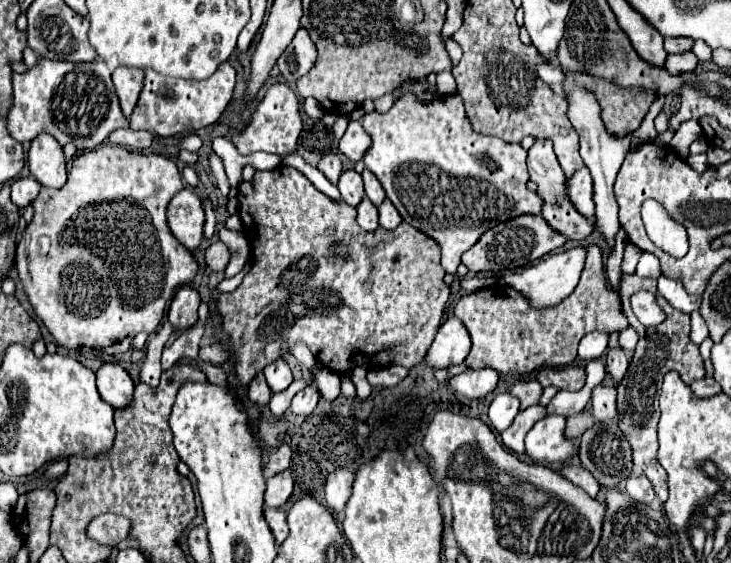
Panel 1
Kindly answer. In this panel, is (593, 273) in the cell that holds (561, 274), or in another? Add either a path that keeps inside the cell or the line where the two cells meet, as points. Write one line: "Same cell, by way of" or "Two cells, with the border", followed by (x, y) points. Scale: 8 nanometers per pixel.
Two cells, with the border (497, 284), (509, 286), (524, 293), (533, 304), (533, 307), (538, 309), (559, 304), (579, 284), (581, 273), (586, 263), (588, 248)

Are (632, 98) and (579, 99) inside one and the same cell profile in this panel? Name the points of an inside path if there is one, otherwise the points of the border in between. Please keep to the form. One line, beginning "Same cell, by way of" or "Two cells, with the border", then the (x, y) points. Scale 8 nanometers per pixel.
Two cells, with the border (574, 74), (575, 83), (589, 91), (589, 93), (593, 93), (594, 98), (597, 98), (601, 108), (601, 119), (605, 127)

